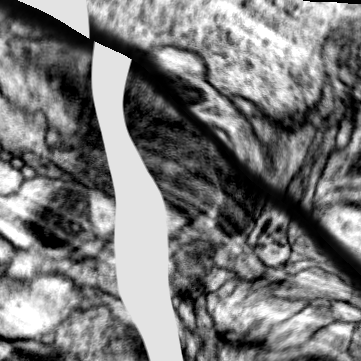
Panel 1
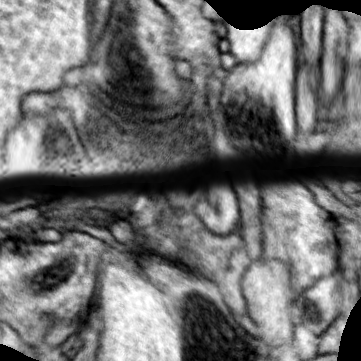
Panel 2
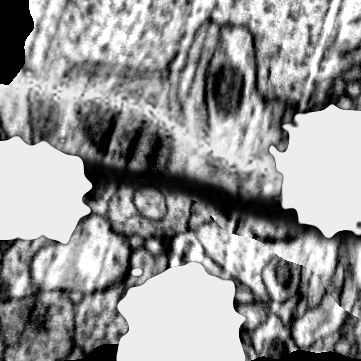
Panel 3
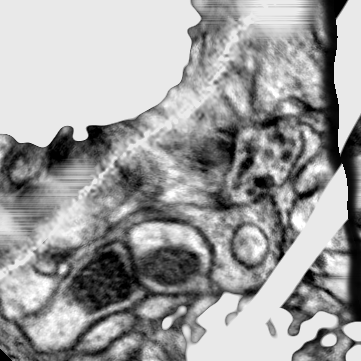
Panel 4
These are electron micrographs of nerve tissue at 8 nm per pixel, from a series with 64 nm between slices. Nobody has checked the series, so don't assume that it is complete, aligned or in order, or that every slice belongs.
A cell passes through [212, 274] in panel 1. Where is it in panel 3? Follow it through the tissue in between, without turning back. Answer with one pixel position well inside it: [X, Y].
[199, 213]

